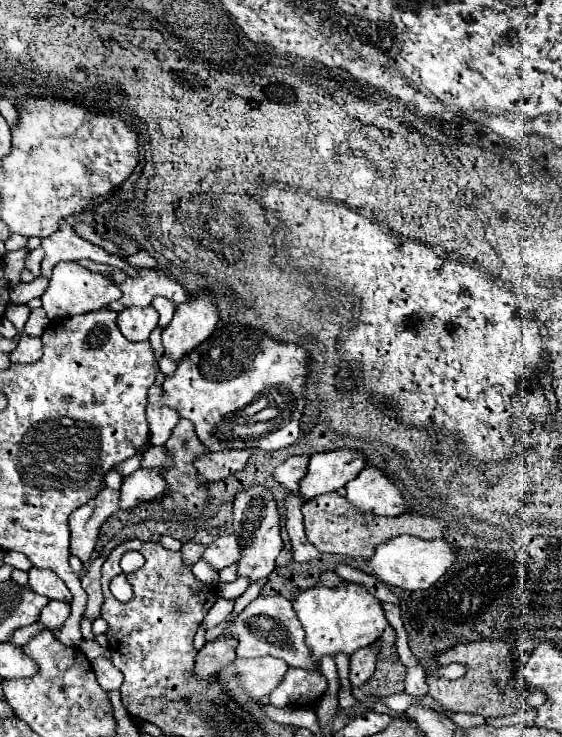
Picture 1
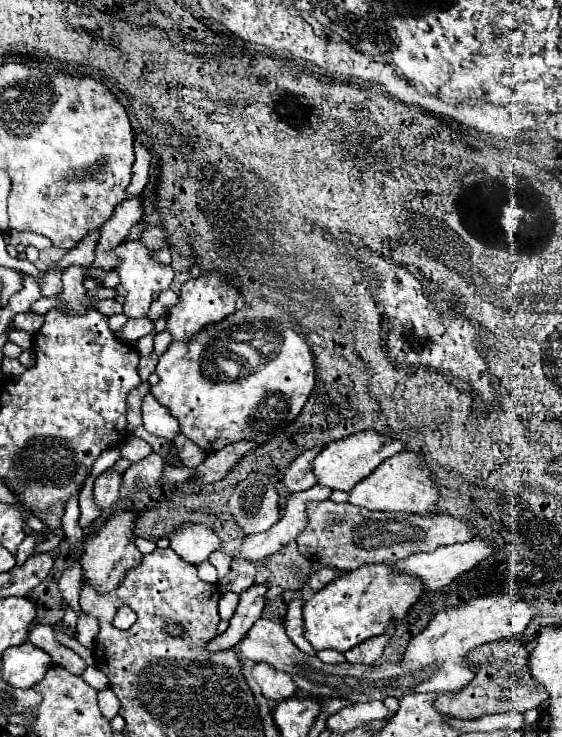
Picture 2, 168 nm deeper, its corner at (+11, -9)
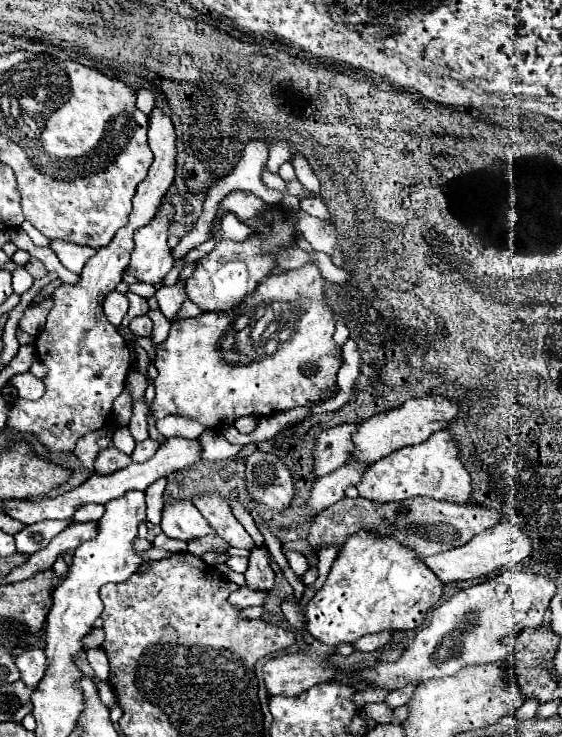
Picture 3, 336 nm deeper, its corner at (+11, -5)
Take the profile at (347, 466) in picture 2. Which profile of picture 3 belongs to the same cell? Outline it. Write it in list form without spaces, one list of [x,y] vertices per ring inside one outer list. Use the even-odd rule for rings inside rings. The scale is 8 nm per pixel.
[[[429,394],[429,396],[423,396],[423,398],[411,398],[405,404],[401,404],[399,408],[375,414],[373,418],[365,420],[359,426],[359,430],[353,434],[353,442],[355,442],[353,458],[371,466],[377,460],[381,460],[383,456],[391,454],[399,448],[405,448],[405,446],[411,446],[411,444],[421,444],[433,432],[437,432],[441,428],[447,428],[457,418],[457,412],[459,412],[459,402],[451,400],[451,398],[443,398],[439,394]],[[439,412],[443,414],[441,420],[437,418]]]

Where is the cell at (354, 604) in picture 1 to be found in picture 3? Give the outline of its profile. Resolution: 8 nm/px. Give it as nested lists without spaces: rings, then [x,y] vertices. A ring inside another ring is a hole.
[[[361,530],[341,546],[323,588],[305,608],[307,630],[323,644],[353,644],[371,632],[413,630],[425,622],[427,612],[439,602],[443,582],[421,562],[417,552],[393,536]]]

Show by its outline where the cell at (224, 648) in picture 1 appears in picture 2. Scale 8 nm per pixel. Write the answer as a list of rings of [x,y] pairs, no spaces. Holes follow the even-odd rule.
[[[255,584],[241,594],[239,606],[229,622],[229,628],[207,644],[209,652],[231,650],[241,642],[241,638],[247,634],[249,626],[253,626],[253,622],[261,616],[261,610],[265,604],[265,592],[267,592],[267,584]]]

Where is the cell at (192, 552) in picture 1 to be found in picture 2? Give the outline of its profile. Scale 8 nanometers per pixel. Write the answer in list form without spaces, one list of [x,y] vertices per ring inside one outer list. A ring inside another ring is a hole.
[[[185,524],[175,534],[171,534],[169,540],[171,540],[171,548],[175,550],[175,554],[195,566],[207,560],[207,556],[213,550],[217,550],[221,542],[213,534],[213,530],[205,526],[195,526],[195,524]]]

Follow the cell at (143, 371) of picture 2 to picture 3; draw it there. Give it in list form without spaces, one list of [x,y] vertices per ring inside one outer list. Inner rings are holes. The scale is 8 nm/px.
[[[159,308],[149,310],[147,316],[153,320],[153,338],[151,338],[151,340],[153,340],[153,344],[157,346],[157,344],[161,344],[161,340],[167,338],[167,332],[169,332],[169,328],[171,328],[171,322],[161,314]]]

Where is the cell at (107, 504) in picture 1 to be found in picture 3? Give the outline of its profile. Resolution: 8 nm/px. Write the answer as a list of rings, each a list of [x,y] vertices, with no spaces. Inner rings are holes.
[[[107,446],[95,458],[95,472],[97,474],[113,474],[129,464],[131,464],[131,458],[127,454],[123,454],[115,446]]]

